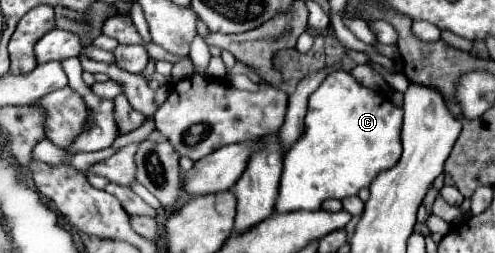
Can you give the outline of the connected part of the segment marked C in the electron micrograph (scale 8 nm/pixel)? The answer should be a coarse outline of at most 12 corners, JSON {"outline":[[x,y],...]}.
{"outline":[[328,75],[283,159],[275,215],[399,161],[403,109]]}

